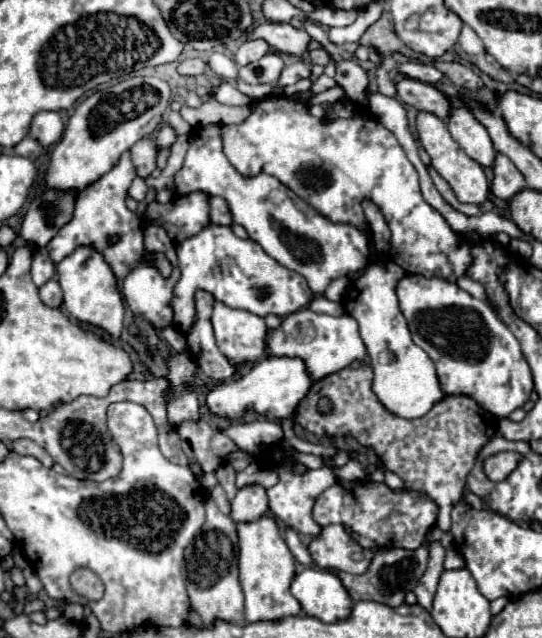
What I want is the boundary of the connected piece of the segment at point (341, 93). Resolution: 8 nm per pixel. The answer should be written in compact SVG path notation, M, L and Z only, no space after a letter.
M335 85L335 87L331 87L331 89L327 89L327 91L323 91L323 93L317 93L317 95L313 95L307 103L309 105L323 105L323 103L337 103L337 101L341 101L341 99L345 99L347 97L347 93L345 93L345 89L341 87L341 85Z

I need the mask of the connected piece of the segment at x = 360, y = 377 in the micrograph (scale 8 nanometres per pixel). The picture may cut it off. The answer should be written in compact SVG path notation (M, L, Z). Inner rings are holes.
M361 365L359 369L341 369L313 383L311 391L297 405L295 417L303 429L315 435L353 435L363 447L371 447L385 469L397 473L407 491L419 491L439 507L437 527L451 529L451 509L461 501L465 481L475 465L483 445L497 433L497 417L477 405L467 395L445 395L433 405L429 413L419 419L403 419L383 407L371 389L373 369ZM327 397L333 401L333 411L323 415L317 411L317 401Z

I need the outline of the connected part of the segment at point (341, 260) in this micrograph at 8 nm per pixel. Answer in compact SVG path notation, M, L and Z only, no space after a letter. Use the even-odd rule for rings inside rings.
M211 123L193 131L189 137L185 163L175 173L175 187L177 195L207 191L209 195L227 199L233 221L243 225L249 237L255 239L263 251L267 251L267 255L271 255L283 267L299 271L315 295L321 295L333 279L357 273L369 261L369 227L357 229L347 223L333 223L315 211L305 199L297 197L289 187L281 185L273 175L259 173L253 177L243 177L223 153L219 123Z

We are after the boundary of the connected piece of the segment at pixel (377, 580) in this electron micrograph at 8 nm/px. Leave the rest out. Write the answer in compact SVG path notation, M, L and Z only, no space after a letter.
M423 543L419 549L409 551L409 549L381 549L375 559L371 561L371 567L363 575L347 575L347 573L337 573L347 587L349 595L353 601L377 601L377 603L387 603L397 607L399 603L405 601L405 595L415 589L415 583L419 575L423 575L425 567L429 561L429 543Z

